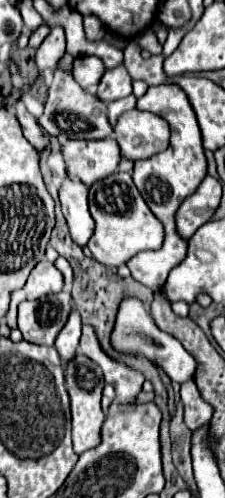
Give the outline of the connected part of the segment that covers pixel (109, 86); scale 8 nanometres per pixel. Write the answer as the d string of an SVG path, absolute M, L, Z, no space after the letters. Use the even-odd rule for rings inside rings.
M118 65L114 69L106 69L100 83L98 83L98 99L104 103L128 97L132 93L132 79L124 65Z

